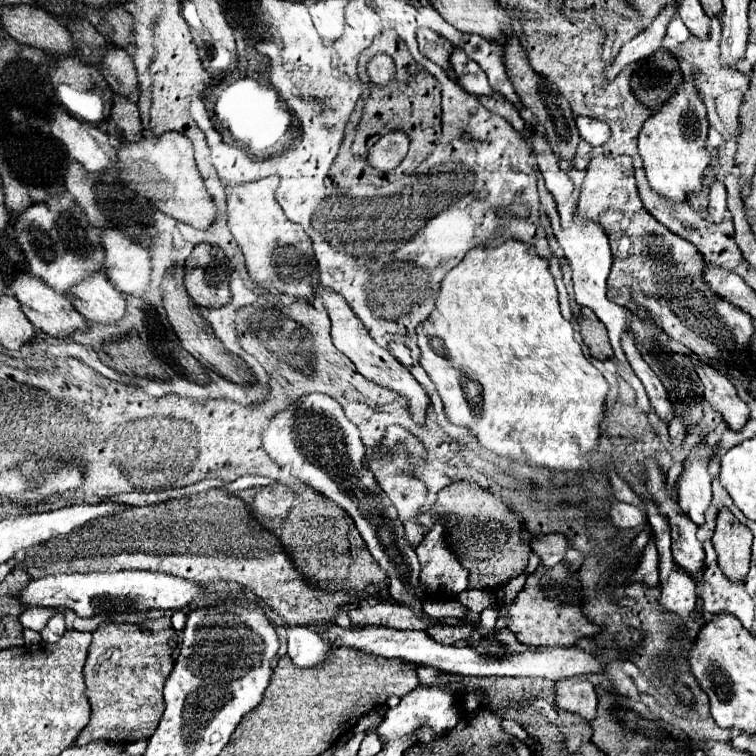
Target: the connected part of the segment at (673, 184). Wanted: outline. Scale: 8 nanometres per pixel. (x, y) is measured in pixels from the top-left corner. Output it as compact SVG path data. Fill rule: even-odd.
M694 71L694 79L686 79L676 85L676 93L670 95L660 109L646 119L638 133L638 155L642 157L644 171L650 187L666 199L678 201L686 199L688 193L702 189L702 177L710 163L710 153L704 143L708 137L706 123L706 105L698 95L698 71Z

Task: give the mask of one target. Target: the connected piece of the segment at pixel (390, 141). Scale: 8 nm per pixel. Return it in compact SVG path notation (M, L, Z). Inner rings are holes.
M394 131L378 139L366 155L368 165L380 171L394 169L402 157L406 157L406 135Z

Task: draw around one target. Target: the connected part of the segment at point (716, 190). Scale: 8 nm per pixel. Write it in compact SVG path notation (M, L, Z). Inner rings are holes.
M712 181L708 185L708 219L720 223L726 213L726 189L722 181Z

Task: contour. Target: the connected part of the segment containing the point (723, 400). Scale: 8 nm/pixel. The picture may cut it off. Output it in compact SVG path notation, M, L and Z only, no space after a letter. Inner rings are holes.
M686 347L682 349L682 355L694 363L694 369L704 385L704 397L708 403L724 417L728 427L742 429L746 419L750 417L750 407L738 397L738 391L734 383L720 371L716 371L710 365L698 365L696 355L690 353Z

